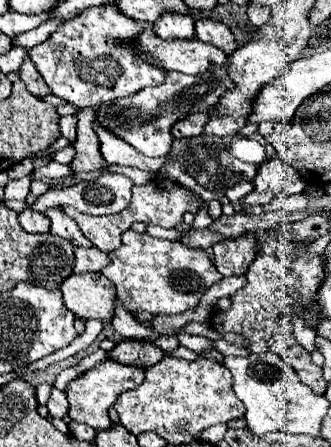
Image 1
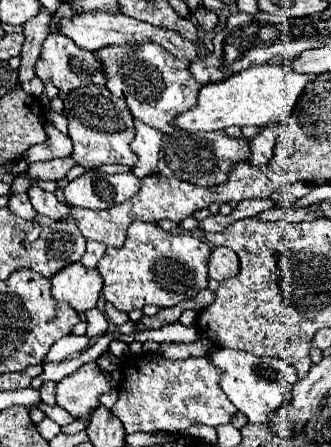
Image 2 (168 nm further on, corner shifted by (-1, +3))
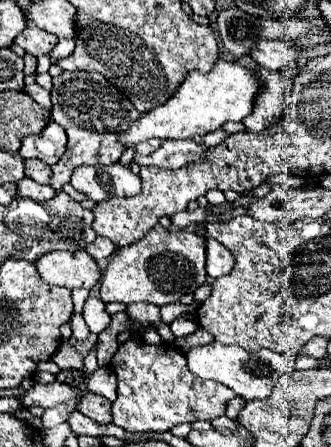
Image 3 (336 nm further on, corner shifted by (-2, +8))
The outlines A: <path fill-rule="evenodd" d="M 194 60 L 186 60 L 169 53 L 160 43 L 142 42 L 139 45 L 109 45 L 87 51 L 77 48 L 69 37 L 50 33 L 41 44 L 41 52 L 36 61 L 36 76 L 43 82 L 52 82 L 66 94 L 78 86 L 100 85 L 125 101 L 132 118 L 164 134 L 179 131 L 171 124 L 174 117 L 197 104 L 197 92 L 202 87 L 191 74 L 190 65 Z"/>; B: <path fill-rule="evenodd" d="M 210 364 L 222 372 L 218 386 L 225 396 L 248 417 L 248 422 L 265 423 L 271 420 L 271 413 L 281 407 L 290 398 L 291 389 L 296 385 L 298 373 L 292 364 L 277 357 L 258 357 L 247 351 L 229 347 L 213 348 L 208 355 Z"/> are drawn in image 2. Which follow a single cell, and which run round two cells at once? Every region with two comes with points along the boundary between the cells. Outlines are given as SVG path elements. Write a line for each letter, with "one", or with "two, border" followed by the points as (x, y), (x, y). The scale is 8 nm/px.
A: two, border (94, 51), (93, 55), (100, 63), (100, 70), (103, 73), (105, 85)
B: one

